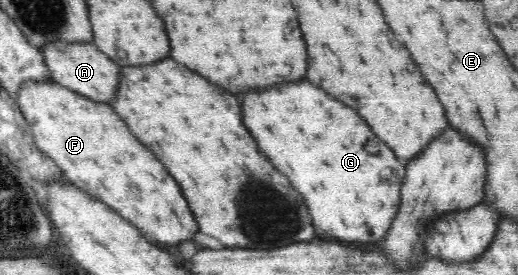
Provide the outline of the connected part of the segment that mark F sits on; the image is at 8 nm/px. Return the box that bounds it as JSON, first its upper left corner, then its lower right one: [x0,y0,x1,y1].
[17,83,200,246]

